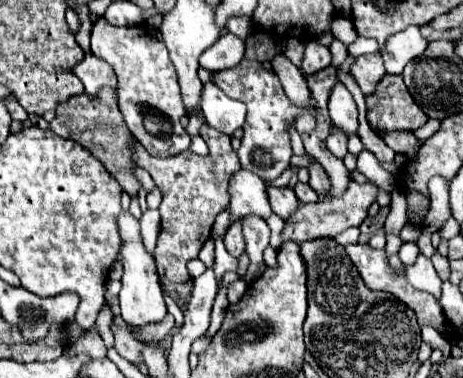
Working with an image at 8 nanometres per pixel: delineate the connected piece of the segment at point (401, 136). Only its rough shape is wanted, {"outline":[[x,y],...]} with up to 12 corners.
{"outline":[[390,131],[382,139],[396,153],[416,157],[418,139],[410,131]]}

